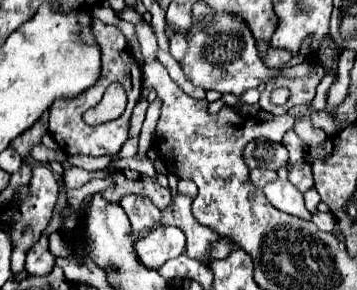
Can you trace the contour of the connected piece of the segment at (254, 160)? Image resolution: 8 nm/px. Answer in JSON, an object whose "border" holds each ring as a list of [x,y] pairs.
{"border":[[[257,138],[245,146],[243,160],[249,170],[267,168],[267,170],[277,172],[281,166],[287,164],[289,152],[283,144],[277,144],[277,142],[265,140],[265,138]]]}

